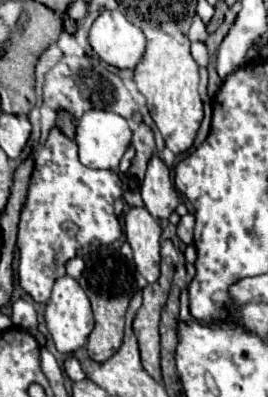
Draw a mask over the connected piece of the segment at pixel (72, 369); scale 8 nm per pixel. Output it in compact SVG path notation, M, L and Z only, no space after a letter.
M68 357L68 359L64 361L64 371L66 371L66 375L68 375L72 381L82 381L82 379L84 379L84 373L82 373L80 363L78 363L76 357Z

